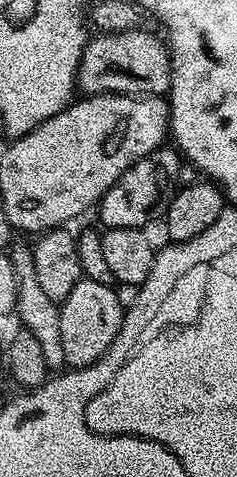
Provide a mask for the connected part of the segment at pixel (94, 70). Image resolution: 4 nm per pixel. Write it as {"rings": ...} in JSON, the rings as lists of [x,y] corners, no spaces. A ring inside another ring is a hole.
{"rings":[[[126,30],[97,34],[86,43],[79,70],[77,88],[85,96],[102,96],[110,92],[116,96],[164,97],[171,86],[173,61],[164,39],[149,32]]]}

